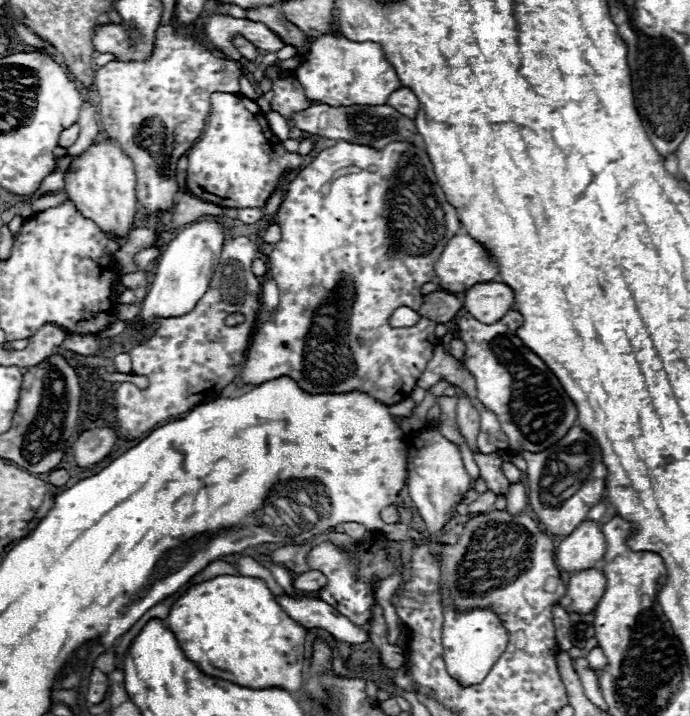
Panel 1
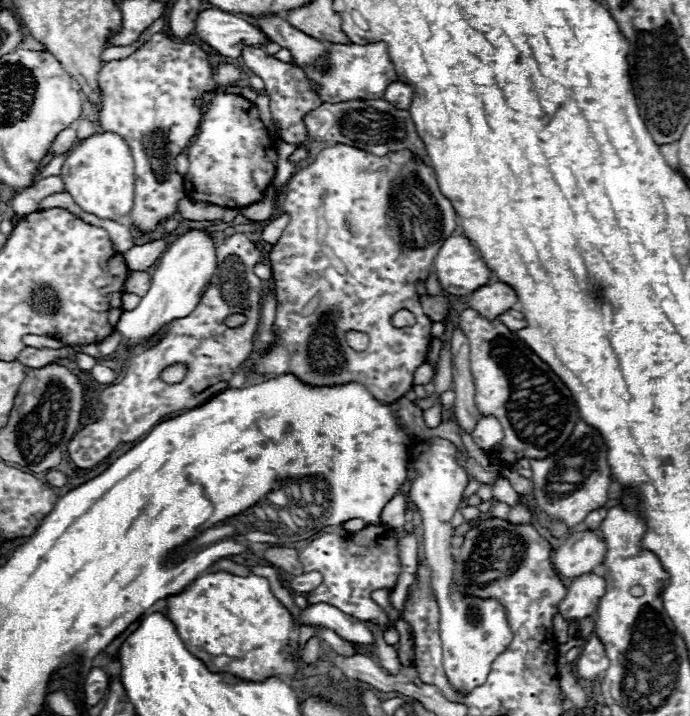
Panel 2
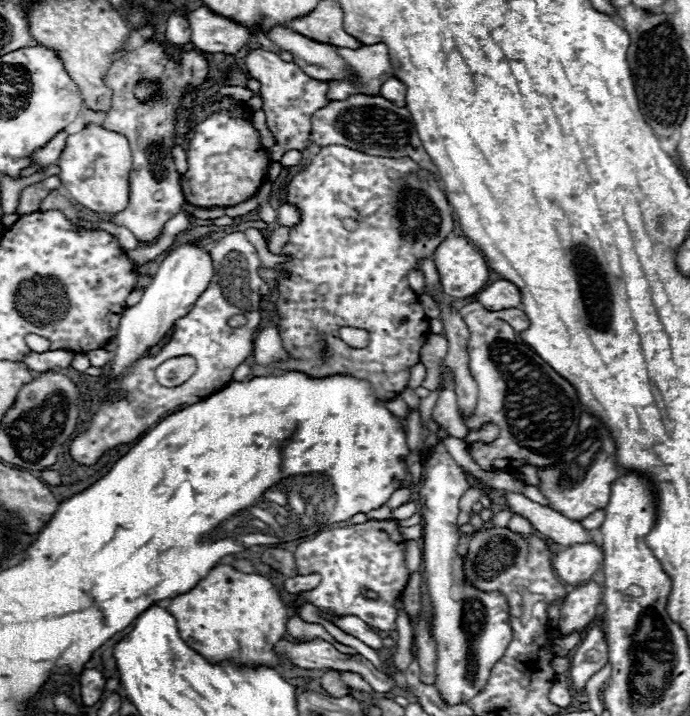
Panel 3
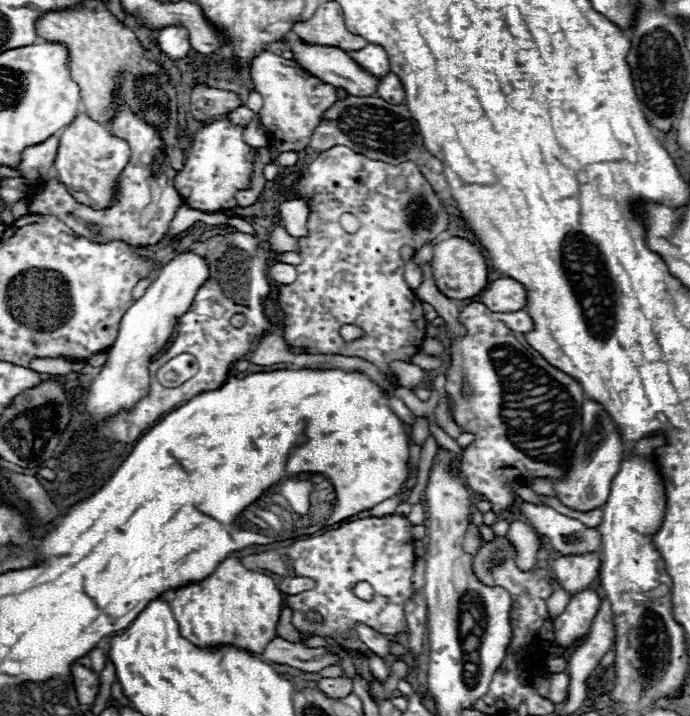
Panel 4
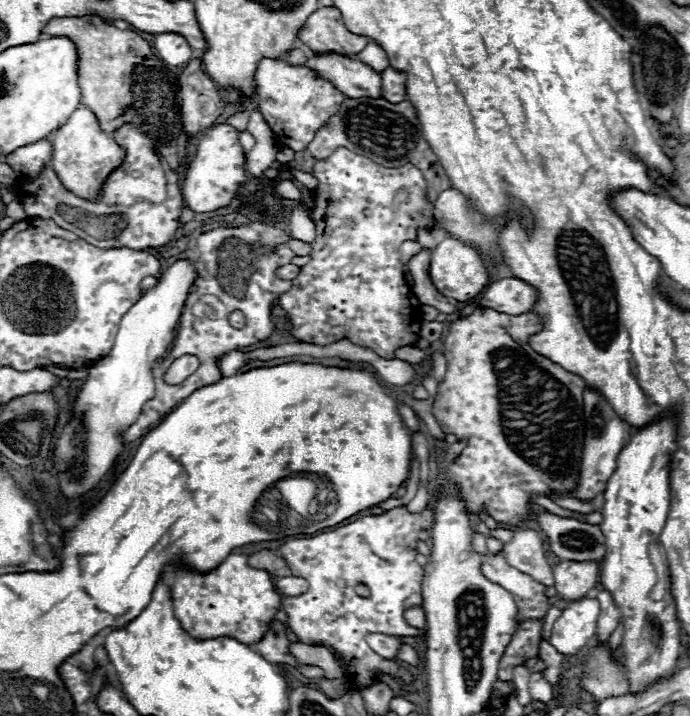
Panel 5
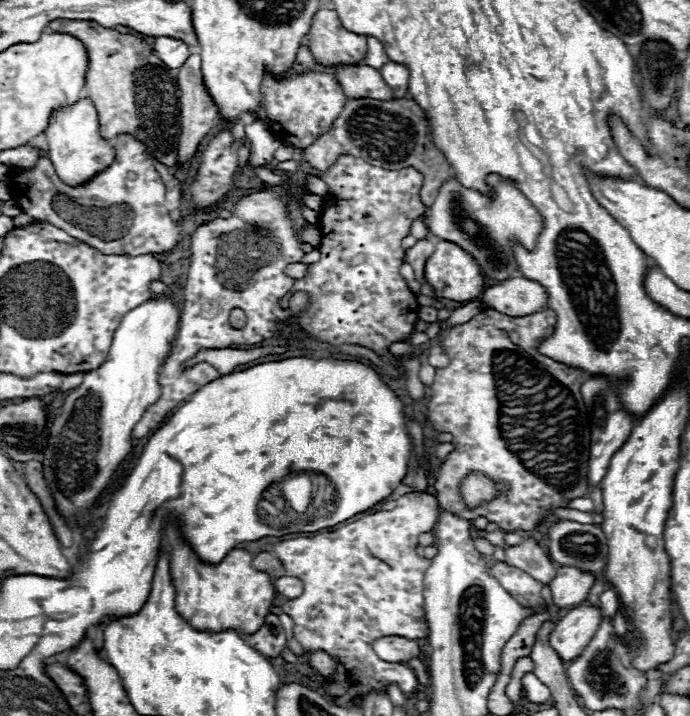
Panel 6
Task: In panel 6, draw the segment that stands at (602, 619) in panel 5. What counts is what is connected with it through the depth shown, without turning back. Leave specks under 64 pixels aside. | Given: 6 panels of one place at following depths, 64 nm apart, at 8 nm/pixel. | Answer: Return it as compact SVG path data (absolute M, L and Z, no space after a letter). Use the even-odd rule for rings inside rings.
M604 590L600 594L600 604L602 604L602 618L614 618L614 614L618 612L618 598L614 594L614 590Z

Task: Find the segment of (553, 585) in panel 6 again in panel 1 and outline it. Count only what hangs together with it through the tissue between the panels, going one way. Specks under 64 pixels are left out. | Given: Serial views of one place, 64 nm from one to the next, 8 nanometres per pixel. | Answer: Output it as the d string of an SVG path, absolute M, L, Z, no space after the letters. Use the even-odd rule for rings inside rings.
M584 520L568 538L564 538L556 550L556 562L566 572L588 570L606 552L606 540L600 526L592 520Z

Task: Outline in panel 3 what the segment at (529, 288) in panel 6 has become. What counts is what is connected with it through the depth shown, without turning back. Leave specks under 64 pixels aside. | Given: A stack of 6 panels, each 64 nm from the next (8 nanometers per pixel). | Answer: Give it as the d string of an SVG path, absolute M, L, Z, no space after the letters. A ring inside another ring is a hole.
M498 280L498 282L492 282L490 286L484 286L480 292L474 294L474 300L486 306L486 310L490 312L518 308L522 304L522 296L518 288L508 280Z

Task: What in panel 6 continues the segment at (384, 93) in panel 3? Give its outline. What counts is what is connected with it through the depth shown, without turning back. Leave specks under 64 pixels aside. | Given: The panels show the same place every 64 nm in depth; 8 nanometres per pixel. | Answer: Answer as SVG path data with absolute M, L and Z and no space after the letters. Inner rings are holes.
M388 62L386 66L382 66L380 74L382 74L384 82L392 88L392 96L394 96L396 100L406 96L406 92L408 92L408 68L406 68L406 66Z

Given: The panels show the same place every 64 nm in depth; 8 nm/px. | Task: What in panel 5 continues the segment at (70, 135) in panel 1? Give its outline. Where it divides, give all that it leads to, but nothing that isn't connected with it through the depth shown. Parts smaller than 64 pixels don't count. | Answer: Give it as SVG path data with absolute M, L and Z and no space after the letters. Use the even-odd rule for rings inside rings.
M40 140L28 146L18 148L14 154L6 156L4 162L20 176L34 178L34 174L40 174L46 164L52 160L52 142L50 140Z

